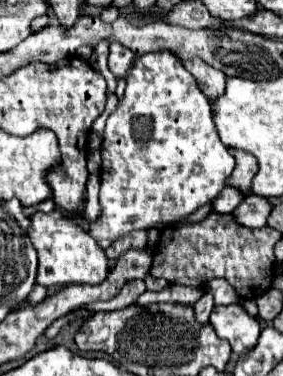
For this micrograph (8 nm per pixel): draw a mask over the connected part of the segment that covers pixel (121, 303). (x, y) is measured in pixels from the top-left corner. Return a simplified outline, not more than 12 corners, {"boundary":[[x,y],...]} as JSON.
{"boundary":[[143,279],[129,281],[117,297],[87,305],[91,311],[115,311],[133,305],[145,291]]}

